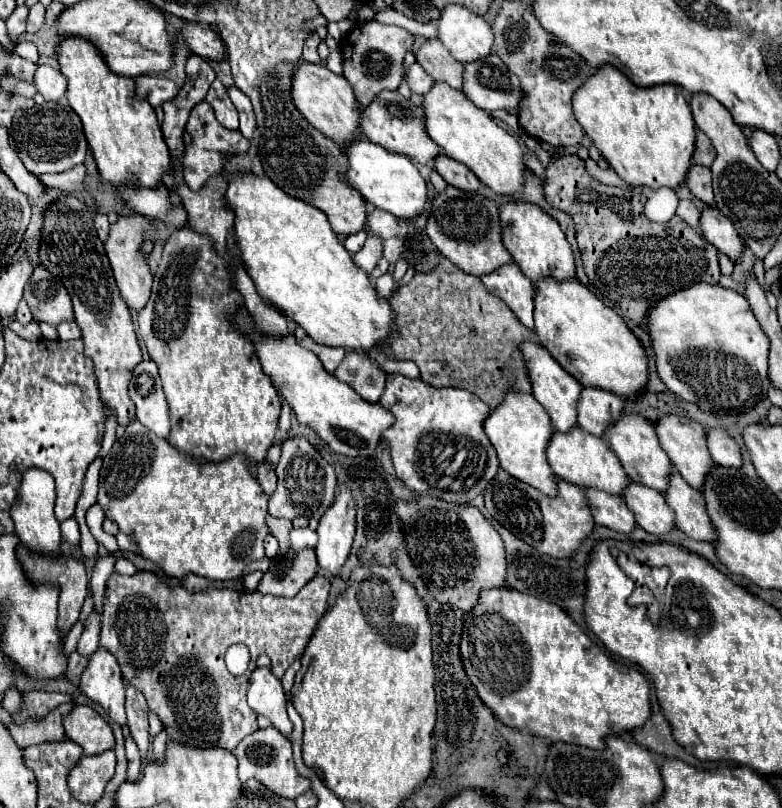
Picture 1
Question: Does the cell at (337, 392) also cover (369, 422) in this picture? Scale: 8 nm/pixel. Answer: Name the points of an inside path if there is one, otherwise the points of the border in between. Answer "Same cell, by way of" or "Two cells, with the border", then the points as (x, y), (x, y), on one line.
Same cell, by way of (347, 407)

